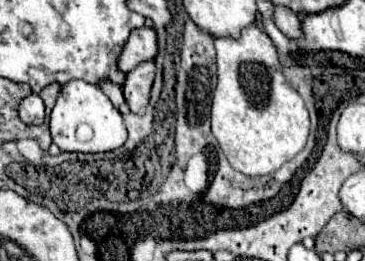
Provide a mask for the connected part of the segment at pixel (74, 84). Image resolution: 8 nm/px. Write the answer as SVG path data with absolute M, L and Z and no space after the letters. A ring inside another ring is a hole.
M71 80L61 86L57 102L51 110L49 124L53 144L65 152L107 152L119 148L127 138L119 110L97 86L87 84L85 80Z

